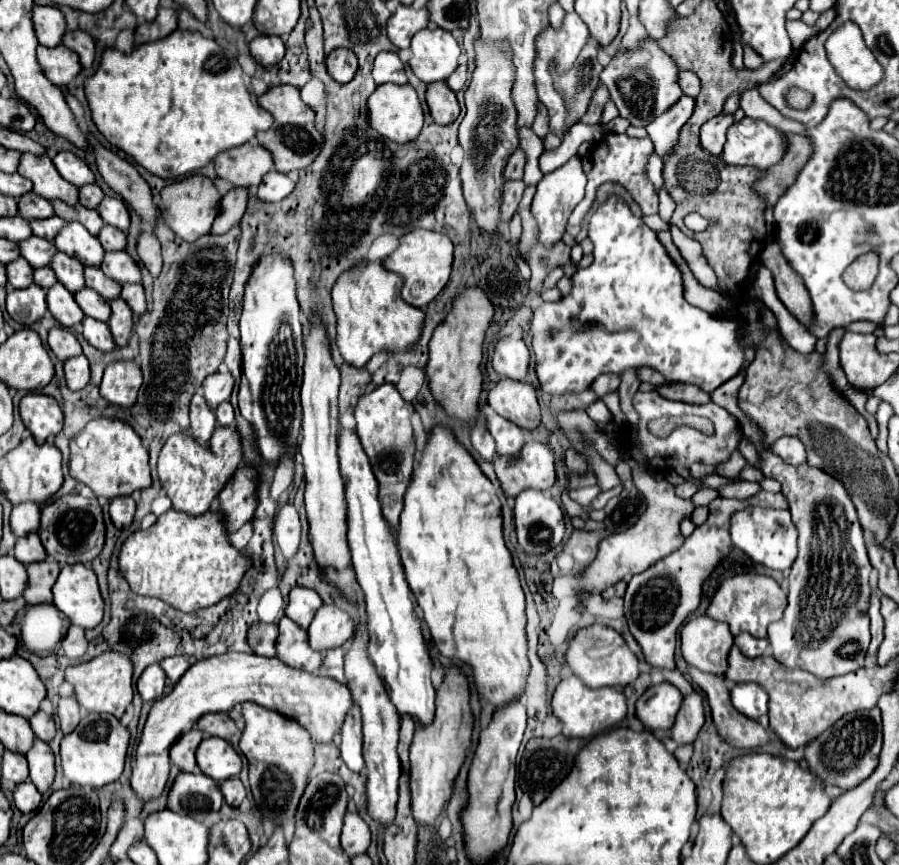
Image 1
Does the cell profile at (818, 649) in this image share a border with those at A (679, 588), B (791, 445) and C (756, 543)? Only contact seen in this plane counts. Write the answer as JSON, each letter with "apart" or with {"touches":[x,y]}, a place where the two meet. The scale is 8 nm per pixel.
{"A":{"touches":[786,499]},"B":{"touches":[784,460]},"C":{"touches":[797,536]}}

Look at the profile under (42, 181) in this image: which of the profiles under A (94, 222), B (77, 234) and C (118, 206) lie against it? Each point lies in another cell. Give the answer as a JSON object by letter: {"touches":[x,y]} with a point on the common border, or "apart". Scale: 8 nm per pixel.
{"A":{"touches":[65,202]},"B":"apart","C":"apart"}

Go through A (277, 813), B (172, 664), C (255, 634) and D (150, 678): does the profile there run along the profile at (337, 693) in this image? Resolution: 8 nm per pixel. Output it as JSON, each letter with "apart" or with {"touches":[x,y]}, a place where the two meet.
{"A":{"touches":[285,716]},"B":{"touches":[185,672]},"C":{"touches":[263,655]},"D":{"touches":[159,697]}}

